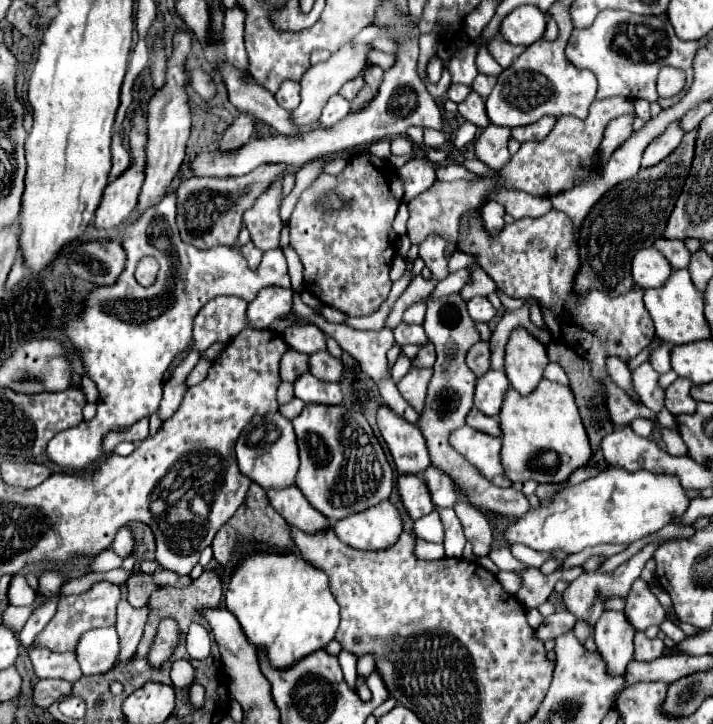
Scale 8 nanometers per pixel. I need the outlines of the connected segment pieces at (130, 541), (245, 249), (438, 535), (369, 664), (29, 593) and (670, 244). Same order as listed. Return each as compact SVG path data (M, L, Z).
M125 524L115 534L115 540L111 544L111 550L115 554L119 554L121 558L127 558L133 552L133 548L135 548L135 534L133 534L133 528L129 524Z
M247 242L245 246L241 246L241 252L243 252L243 256L247 258L249 268L257 268L257 266L259 266L263 252L261 252L259 248L255 248L255 246L253 246L253 242Z
M435 510L431 514L415 520L415 536L423 538L427 542L443 544L443 524L441 524L441 518Z
M365 654L365 656L361 656L359 662L357 662L357 674L359 674L359 676L369 676L373 670L375 670L373 654Z
M13 576L11 584L9 584L9 604L13 606L27 606L35 600L35 590L27 584L27 580L23 576Z
M659 238L659 240L655 242L655 248L669 260L669 264L671 264L675 270L689 266L689 256L691 256L691 252L687 250L687 246L685 246L683 242Z

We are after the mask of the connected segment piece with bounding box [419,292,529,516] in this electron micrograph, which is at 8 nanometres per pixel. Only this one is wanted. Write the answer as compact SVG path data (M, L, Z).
M459 292L443 296L443 298L429 298L423 328L429 336L429 342L437 350L437 360L433 366L433 378L429 382L425 410L419 422L419 428L427 440L427 448L429 448L433 464L445 470L449 476L453 476L453 480L457 480L461 492L465 492L465 498L477 510L493 512L501 516L523 516L529 510L529 502L523 496L523 492L503 490L495 484L489 484L489 480L485 480L481 472L477 472L477 468L473 468L473 464L469 464L449 444L449 432L453 432L459 426L465 426L465 418L469 410L473 408L473 392L475 392L475 382L477 382L473 378L473 372L465 364L467 350L479 342L479 332L475 328L473 318L467 312L467 302L461 298Z

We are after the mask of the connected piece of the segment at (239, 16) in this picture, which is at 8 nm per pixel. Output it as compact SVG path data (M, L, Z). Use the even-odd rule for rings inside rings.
M241 8L225 10L223 44L225 44L225 54L233 62L233 66L247 70L247 52L243 44L243 20L245 20L245 12Z

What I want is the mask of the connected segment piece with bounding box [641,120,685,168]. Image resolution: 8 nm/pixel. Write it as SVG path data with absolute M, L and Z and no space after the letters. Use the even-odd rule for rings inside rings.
M679 120L669 124L669 128L665 128L665 132L661 136L657 136L657 140L653 140L649 144L649 148L645 148L643 162L641 162L643 168L649 168L649 166L661 162L663 158L667 158L677 148L677 144L681 142L683 134L685 134L685 130L681 128Z

